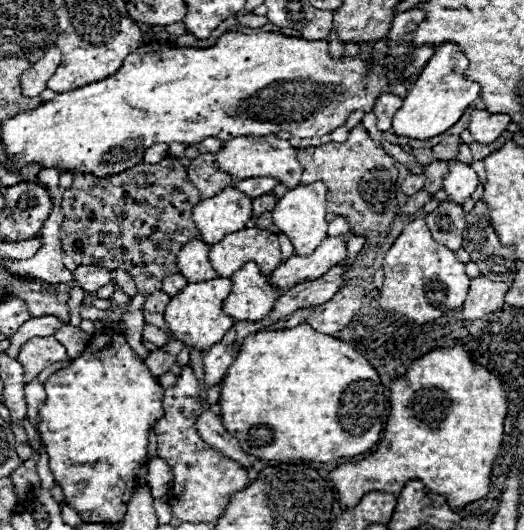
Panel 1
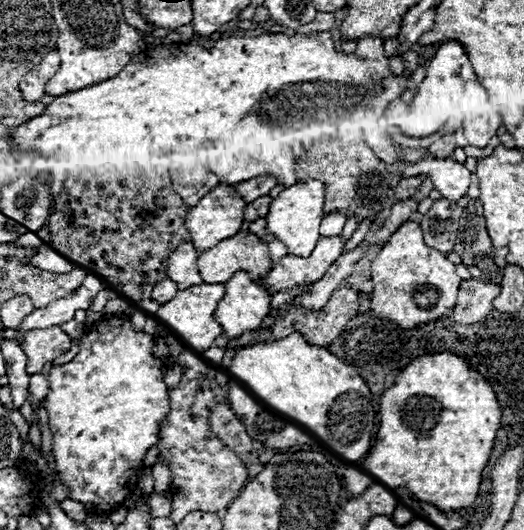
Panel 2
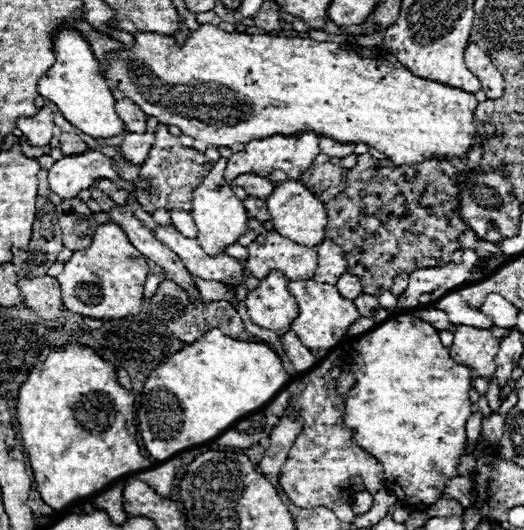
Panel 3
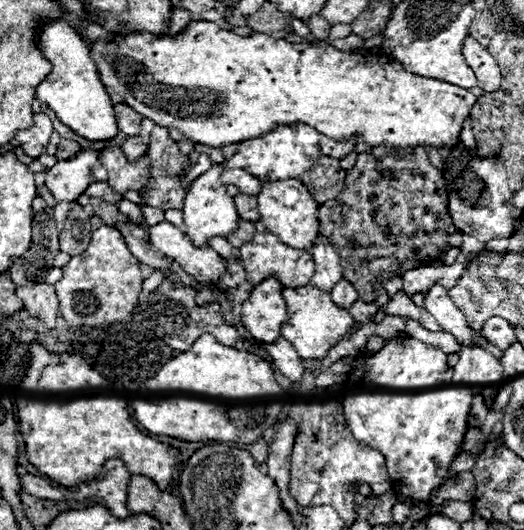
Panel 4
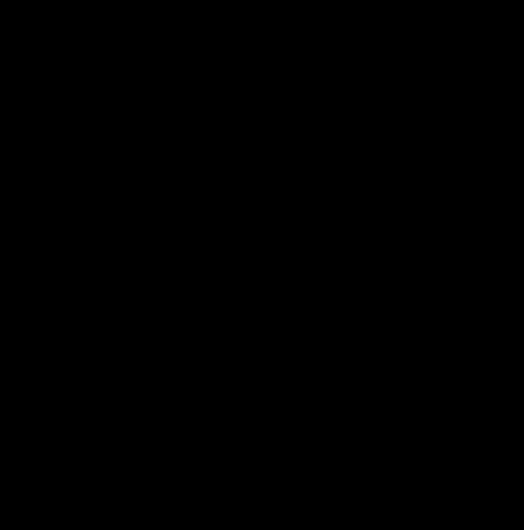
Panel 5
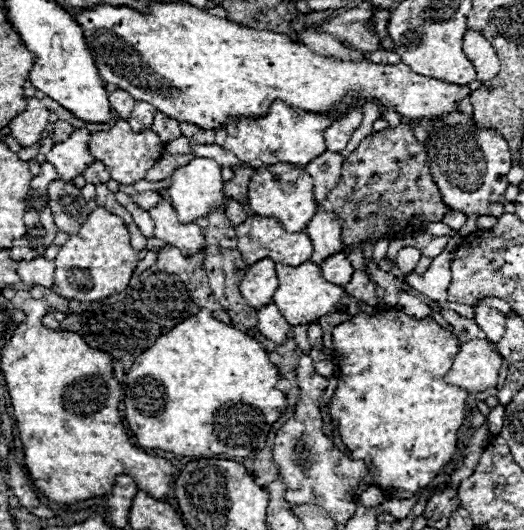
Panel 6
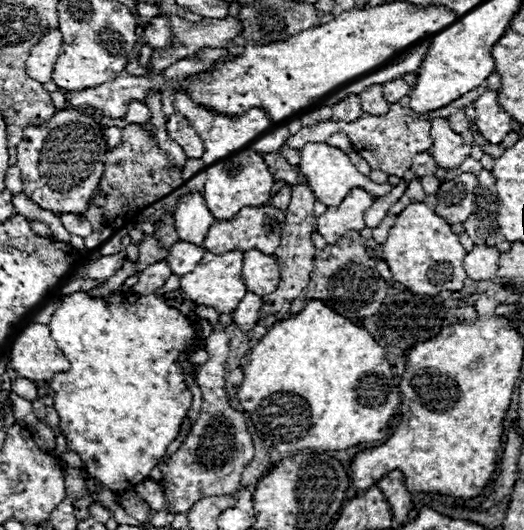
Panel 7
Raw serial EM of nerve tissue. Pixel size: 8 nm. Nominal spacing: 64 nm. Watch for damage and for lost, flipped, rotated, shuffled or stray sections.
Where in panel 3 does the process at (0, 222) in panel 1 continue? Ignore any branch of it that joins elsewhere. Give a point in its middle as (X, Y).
(488, 205)

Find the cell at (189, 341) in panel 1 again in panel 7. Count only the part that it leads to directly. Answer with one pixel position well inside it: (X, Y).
(216, 283)

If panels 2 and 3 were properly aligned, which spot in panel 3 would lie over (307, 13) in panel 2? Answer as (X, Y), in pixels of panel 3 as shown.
(220, 14)

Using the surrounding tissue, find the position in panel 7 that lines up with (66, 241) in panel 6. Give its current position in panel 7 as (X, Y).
(453, 236)

